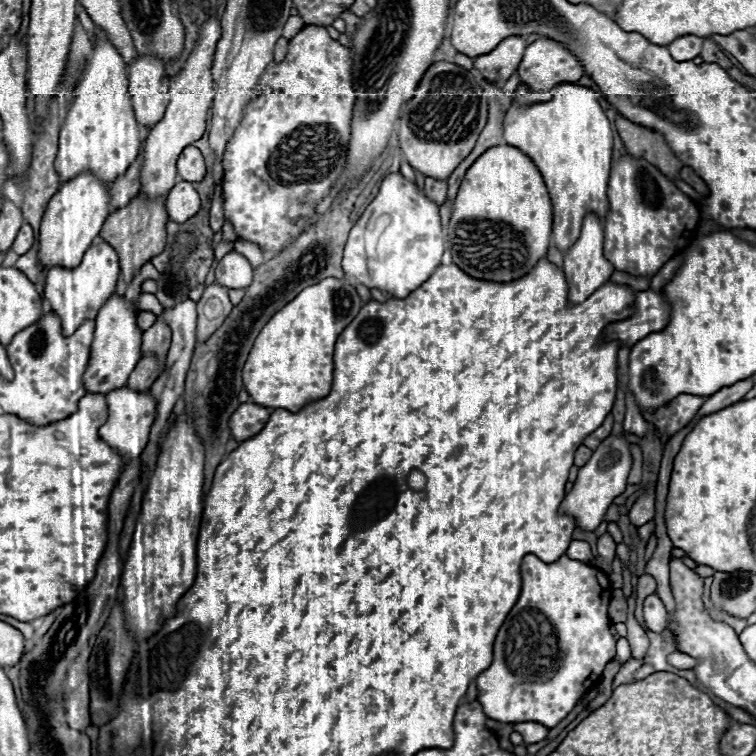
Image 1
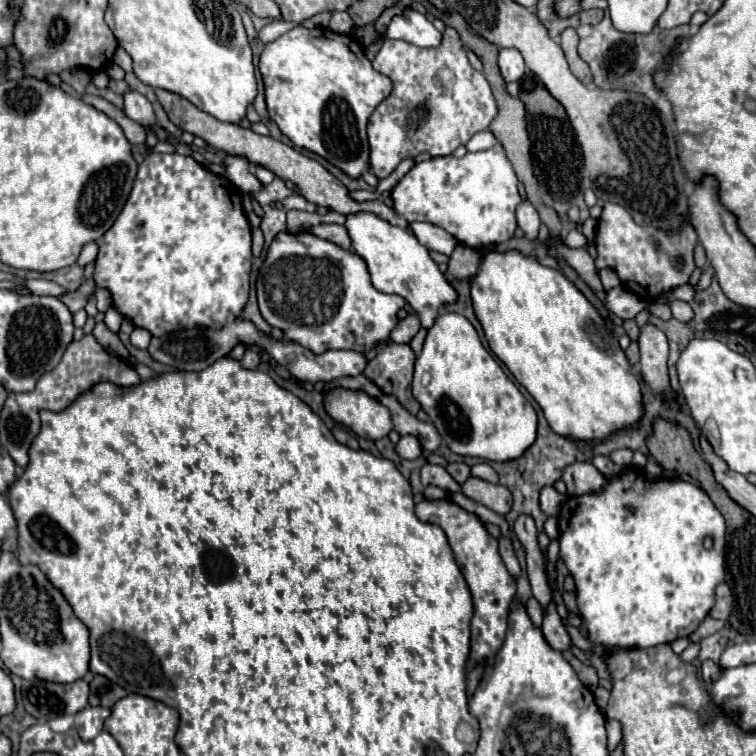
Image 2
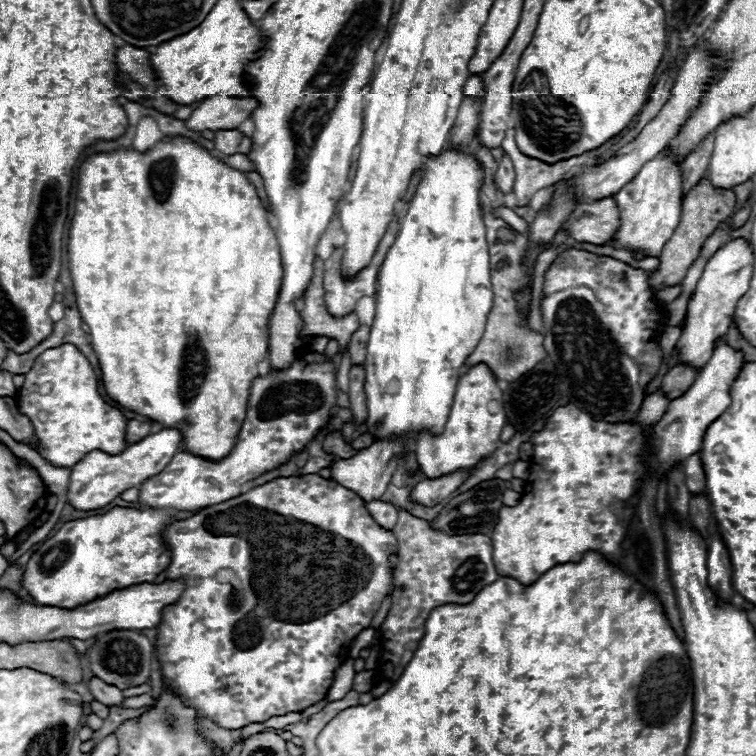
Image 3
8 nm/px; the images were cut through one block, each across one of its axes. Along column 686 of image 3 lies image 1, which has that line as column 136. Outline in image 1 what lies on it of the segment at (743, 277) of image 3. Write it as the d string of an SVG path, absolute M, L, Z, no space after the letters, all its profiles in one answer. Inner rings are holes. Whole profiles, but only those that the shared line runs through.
M116 292L102 304L96 316L96 330L90 350L90 364L84 374L84 386L88 392L108 394L120 386L126 386L128 376L142 358L142 330L138 328L138 312L128 304L124 296Z

